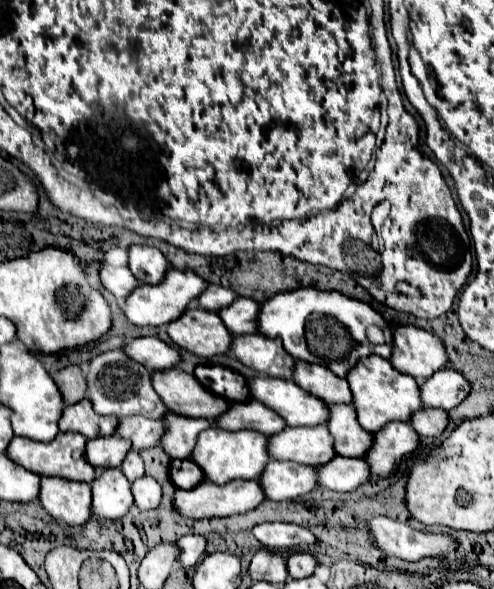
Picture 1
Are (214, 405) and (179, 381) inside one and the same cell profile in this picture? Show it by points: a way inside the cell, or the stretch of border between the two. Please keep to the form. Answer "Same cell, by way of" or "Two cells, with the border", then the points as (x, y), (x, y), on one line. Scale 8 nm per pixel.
Same cell, by way of (193, 396)

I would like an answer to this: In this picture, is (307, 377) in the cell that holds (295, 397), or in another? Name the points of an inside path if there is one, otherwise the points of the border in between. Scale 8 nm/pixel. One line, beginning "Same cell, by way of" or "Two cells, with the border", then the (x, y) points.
Two cells, with the border (290, 379), (294, 384), (297, 384), (297, 387), (309, 392), (312, 396), (316, 396), (317, 399), (322, 400), (328, 406)

